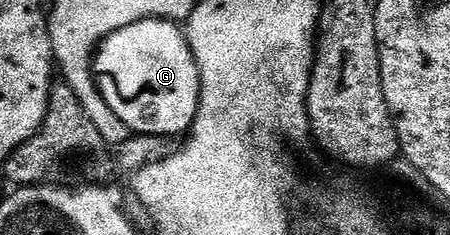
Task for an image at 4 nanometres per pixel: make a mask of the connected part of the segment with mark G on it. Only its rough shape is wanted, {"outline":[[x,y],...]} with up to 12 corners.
{"outline":[[177,21],[110,33],[92,71],[133,133],[183,137],[200,68]]}

